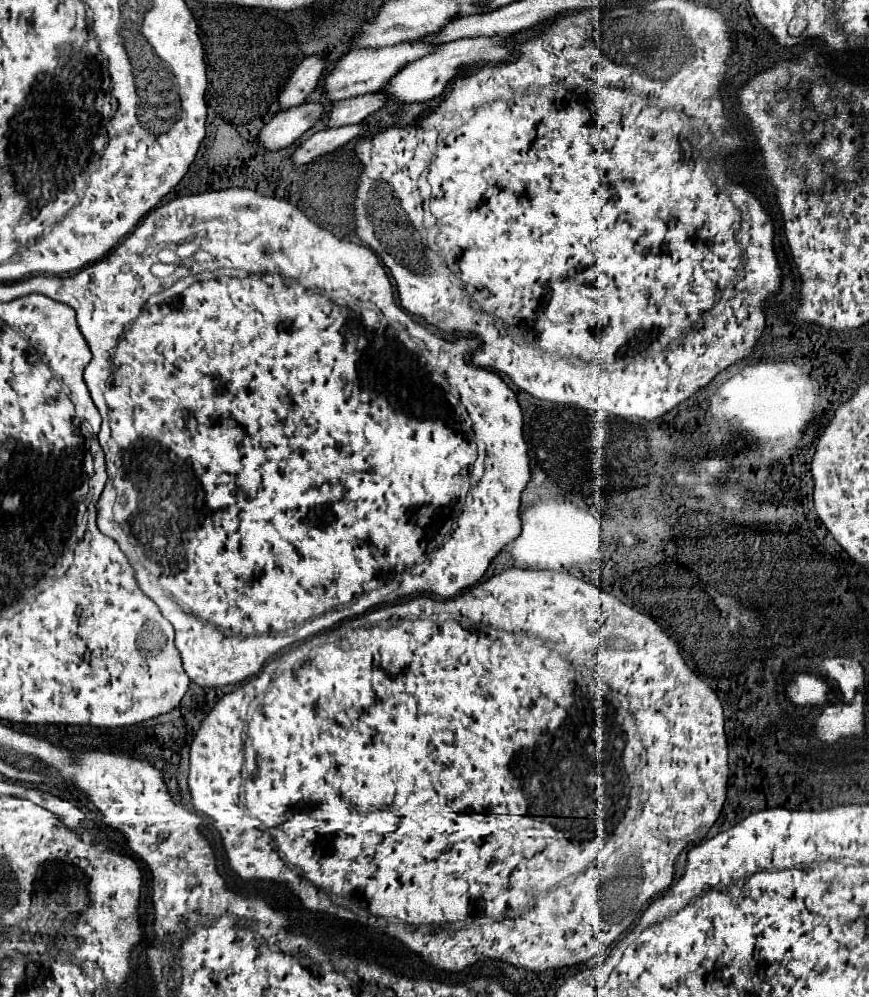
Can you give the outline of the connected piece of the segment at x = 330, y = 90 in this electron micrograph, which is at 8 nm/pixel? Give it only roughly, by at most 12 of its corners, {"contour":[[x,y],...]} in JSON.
{"contour":[[434,47],[350,51],[326,75],[328,101],[376,93]]}

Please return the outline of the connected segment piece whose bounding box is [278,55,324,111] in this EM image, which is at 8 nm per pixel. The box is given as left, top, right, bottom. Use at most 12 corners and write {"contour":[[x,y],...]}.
{"contour":[[306,57],[278,95],[296,107],[316,89],[324,59]]}

